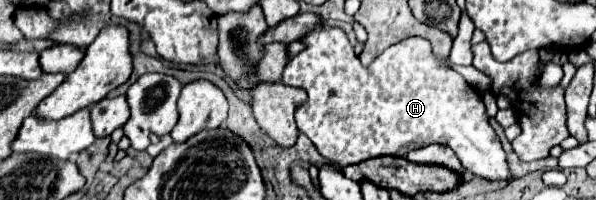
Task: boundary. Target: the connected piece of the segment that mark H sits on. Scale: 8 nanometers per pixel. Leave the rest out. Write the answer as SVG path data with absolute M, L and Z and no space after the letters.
M319 24L309 36L303 38L303 42L307 44L307 48L305 48L301 54L293 56L291 62L285 66L285 70L283 70L283 84L295 86L295 88L303 88L303 90L307 92L307 102L305 102L303 106L299 106L297 116L295 116L295 118L297 118L297 128L315 144L317 152L319 152L323 158L335 162L337 166L349 166L349 164L357 164L357 162L363 162L363 160L369 160L369 158L379 158L379 156L405 158L405 154L407 154L409 150L417 150L417 148L421 148L421 146L429 146L429 144L439 142L439 144L449 146L449 148L457 154L457 158L461 160L461 164L465 166L465 170L471 172L471 174L477 176L477 178L485 178L485 180L491 180L491 182L495 182L495 180L513 180L513 178L515 178L515 176L511 176L511 172L509 172L509 164L507 164L505 150L503 150L497 134L493 132L493 128L491 128L491 124L489 124L489 118L487 118L487 114L485 114L485 106L483 106L483 102L479 100L477 90L475 90L473 86L469 86L461 74L453 72L451 68L447 68L443 62L439 62L439 60L435 58L429 40L425 40L425 38L407 38L407 40L403 40L403 42L387 48L383 54L379 54L367 68L361 66L359 58L357 58L355 52L353 52L353 46L349 44L349 40L347 40L347 36L345 36L345 32L343 32L341 28L327 28L325 24Z

